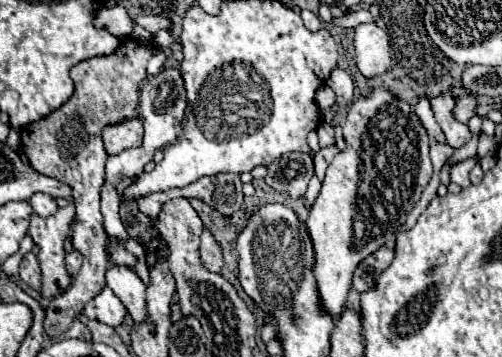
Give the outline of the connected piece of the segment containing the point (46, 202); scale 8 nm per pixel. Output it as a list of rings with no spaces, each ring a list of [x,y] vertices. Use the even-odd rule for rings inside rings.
[[[34,193],[28,203],[34,209],[34,213],[40,215],[40,217],[48,217],[48,215],[52,215],[58,209],[56,199],[54,197],[48,197],[46,193]]]

